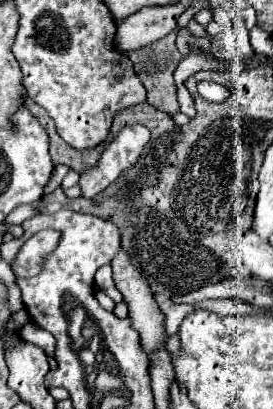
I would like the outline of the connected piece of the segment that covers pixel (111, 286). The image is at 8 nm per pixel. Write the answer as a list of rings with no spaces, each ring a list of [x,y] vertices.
[[[110,264],[102,266],[95,274],[95,284],[114,300],[116,304],[123,300],[122,294],[115,286]]]

